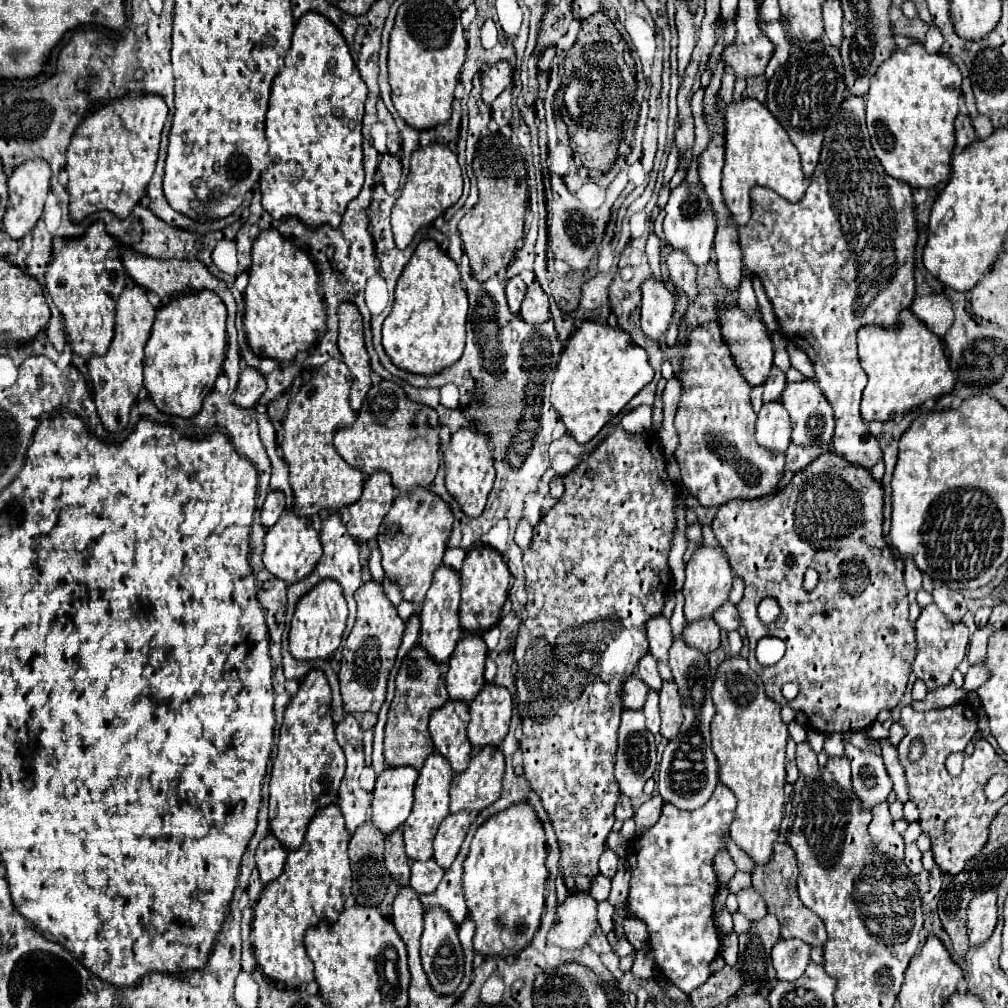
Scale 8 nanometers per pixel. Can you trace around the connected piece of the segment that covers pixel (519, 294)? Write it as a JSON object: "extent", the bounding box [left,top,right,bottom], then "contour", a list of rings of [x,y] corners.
{"extent":[507,276,525,314],"contour":[[[513,276],[509,282],[507,282],[507,302],[509,302],[509,308],[513,310],[513,314],[519,312],[519,306],[523,302],[523,296],[525,296],[525,282],[521,280],[521,276]]]}

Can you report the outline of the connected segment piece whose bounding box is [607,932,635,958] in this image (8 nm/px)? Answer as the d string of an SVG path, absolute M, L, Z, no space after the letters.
M609 932L607 934L607 940L611 942L611 948L615 950L615 954L617 956L629 956L629 954L633 954L635 952L635 948L629 944L629 940L627 938L621 938L621 940L617 940L617 936L615 936L615 932Z

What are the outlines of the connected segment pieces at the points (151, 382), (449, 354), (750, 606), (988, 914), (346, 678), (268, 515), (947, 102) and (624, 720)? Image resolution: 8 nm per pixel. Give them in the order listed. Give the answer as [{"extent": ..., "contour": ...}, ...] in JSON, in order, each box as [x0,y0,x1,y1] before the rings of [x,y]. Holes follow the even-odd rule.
[{"extent":[143,290,227,418],"contour":[[[213,290],[181,294],[157,308],[153,332],[145,346],[143,376],[145,388],[161,412],[181,418],[197,414],[201,398],[209,394],[215,378],[223,372],[227,348],[225,316],[227,308]]]},{"extent":[383,240,467,374],"contour":[[[421,240],[407,262],[395,288],[395,304],[383,322],[383,348],[403,370],[417,374],[435,374],[455,364],[465,346],[467,294],[457,264],[435,240]]]},{"extent":[711,452,915,734],"contour":[[[825,452],[773,496],[725,502],[711,526],[721,548],[727,552],[733,572],[745,580],[745,594],[737,604],[737,612],[749,634],[751,652],[747,660],[763,680],[765,694],[771,700],[805,712],[809,726],[823,734],[861,732],[875,722],[881,710],[893,710],[899,704],[911,674],[915,626],[907,620],[907,590],[901,586],[903,560],[895,558],[883,540],[883,490],[869,472],[849,466],[849,462],[833,452]],[[797,516],[801,516],[801,534],[795,522]],[[787,554],[795,556],[793,568],[785,566]],[[809,566],[819,572],[819,582],[811,592],[803,586],[803,574]],[[765,596],[773,596],[783,610],[781,618],[773,624],[761,624],[757,618],[757,606]],[[763,636],[781,638],[787,646],[785,656],[773,666],[761,666],[755,658],[755,644]],[[785,682],[799,686],[799,694],[791,702],[781,696]]]},{"extent":[967,892,997,946],"contour":[[[985,892],[969,902],[967,908],[967,932],[971,946],[981,946],[993,934],[997,924],[997,894]]]},{"extent":[339,580,405,714],"contour":[[[369,580],[365,582],[357,594],[357,620],[351,630],[351,634],[345,640],[343,648],[343,660],[339,670],[339,684],[341,684],[341,696],[345,710],[363,714],[367,710],[379,712],[383,700],[385,700],[385,688],[387,688],[387,676],[397,656],[397,646],[401,644],[401,634],[405,630],[405,622],[399,618],[397,608],[389,602],[389,598],[383,592],[381,582]]]},{"extent":[261,490,285,528],"contour":[[[271,490],[261,510],[261,524],[265,528],[271,528],[283,514],[283,510],[285,510],[285,494],[281,490]]]},{"extent":[865,42,961,188],"contour":[[[913,42],[909,44],[905,50],[895,50],[889,60],[885,60],[875,76],[873,76],[873,82],[869,86],[869,92],[867,92],[867,98],[865,98],[865,104],[867,104],[867,128],[869,128],[869,134],[871,134],[871,144],[873,144],[873,150],[875,150],[875,156],[879,158],[879,162],[883,164],[885,172],[901,182],[907,182],[911,188],[933,188],[937,186],[939,182],[947,180],[949,174],[951,174],[951,154],[955,150],[955,134],[953,134],[953,122],[955,122],[955,116],[957,116],[957,106],[959,106],[959,96],[961,96],[961,72],[959,68],[947,58],[947,56],[941,56],[941,54],[929,54],[925,50],[925,46],[921,42]]]},{"extent":[615,710,657,798],"contour":[[[623,710],[621,714],[621,726],[619,726],[619,750],[617,750],[617,762],[615,762],[615,780],[619,782],[621,794],[635,798],[643,794],[645,782],[651,778],[655,770],[657,758],[655,758],[655,738],[645,728],[645,716],[635,710]]]}]

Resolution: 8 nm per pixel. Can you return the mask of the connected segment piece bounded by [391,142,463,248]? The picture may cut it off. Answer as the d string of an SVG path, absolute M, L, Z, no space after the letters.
M431 142L429 146L421 146L411 154L411 170L405 182L401 196L397 198L391 214L391 226L397 248L405 248L411 244L415 232L421 226L431 224L437 216L441 216L451 204L459 200L463 192L461 168L457 162L457 154L447 144Z

